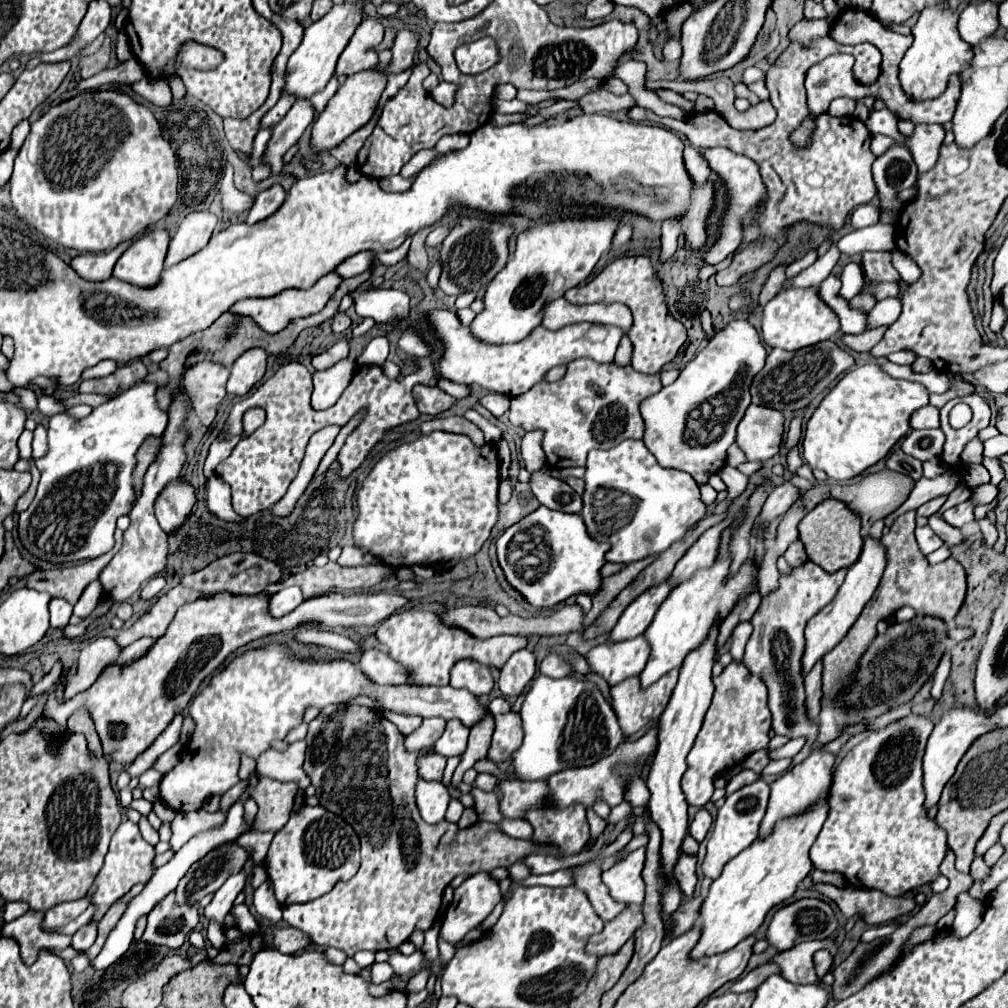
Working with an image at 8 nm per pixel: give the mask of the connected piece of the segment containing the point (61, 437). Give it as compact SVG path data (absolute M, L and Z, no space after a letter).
M143 382L125 390L113 400L93 408L87 418L75 420L69 418L65 412L51 418L47 436L49 452L35 462L41 472L37 496L33 498L31 506L19 514L19 540L25 550L29 550L39 560L61 564L91 560L113 548L115 522L119 516L129 512L129 506L135 500L135 488L131 480L131 472L135 468L135 452L149 434L161 436L167 426L167 412L159 410L155 390L157 384Z

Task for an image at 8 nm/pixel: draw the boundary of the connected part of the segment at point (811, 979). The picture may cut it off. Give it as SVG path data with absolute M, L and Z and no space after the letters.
M813 940L797 944L797 948L777 952L771 962L779 964L781 974L793 984L817 984L817 974L813 968L813 954L827 946L827 940Z

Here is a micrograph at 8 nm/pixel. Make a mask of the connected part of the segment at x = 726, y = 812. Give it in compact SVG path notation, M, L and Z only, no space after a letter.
M761 778L749 786L743 786L741 790L733 792L731 796L727 796L725 804L719 808L719 814L715 820L715 830L707 842L707 856L701 866L705 876L715 880L721 874L723 866L757 838L759 824L761 824L765 810L767 810L767 800L769 800L769 784Z

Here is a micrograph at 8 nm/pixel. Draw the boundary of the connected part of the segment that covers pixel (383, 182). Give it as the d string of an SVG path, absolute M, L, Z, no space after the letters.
M397 174L397 176L389 176L389 178L381 178L379 186L383 190L387 190L387 192L403 192L403 190L407 190L411 186L411 182L413 182L413 178L405 180L405 178L401 178Z

